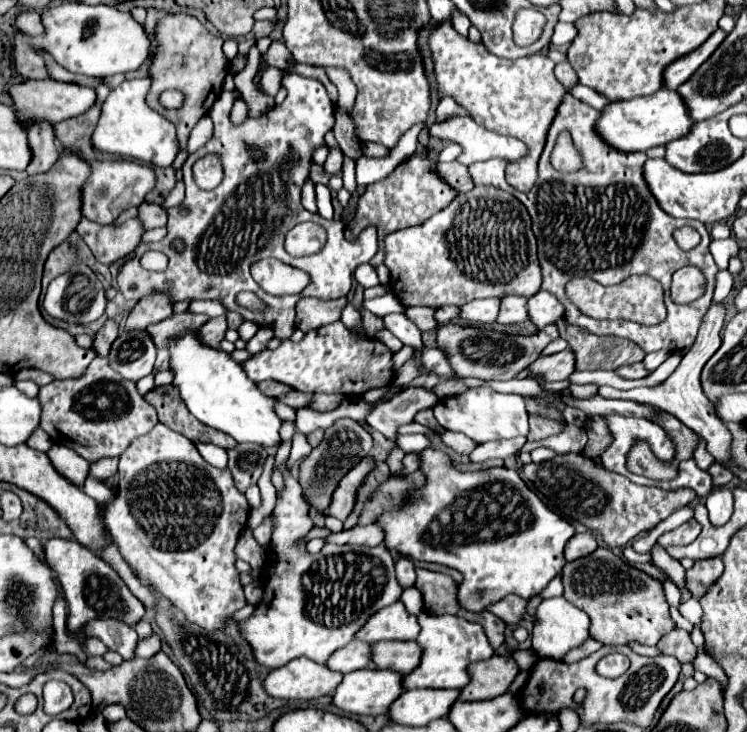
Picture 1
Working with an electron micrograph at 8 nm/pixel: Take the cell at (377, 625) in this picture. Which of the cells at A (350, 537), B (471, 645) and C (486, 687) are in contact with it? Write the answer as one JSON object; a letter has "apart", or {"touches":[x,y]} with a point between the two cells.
{"A":"apart","B":{"touches":[418,627]},"C":"apart"}

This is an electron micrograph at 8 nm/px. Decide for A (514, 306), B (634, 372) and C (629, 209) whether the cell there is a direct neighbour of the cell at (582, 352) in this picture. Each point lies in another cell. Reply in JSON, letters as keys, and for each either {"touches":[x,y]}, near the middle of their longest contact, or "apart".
{"A":"apart","B":{"touches":[628,364]},"C":{"touches":[606,334]}}

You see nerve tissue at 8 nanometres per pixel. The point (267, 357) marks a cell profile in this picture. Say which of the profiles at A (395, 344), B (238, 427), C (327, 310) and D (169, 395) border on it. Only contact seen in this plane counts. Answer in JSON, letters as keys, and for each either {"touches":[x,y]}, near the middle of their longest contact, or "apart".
{"A":{"touches":[384,344]},"B":{"touches":[247,375]},"C":{"touches":[322,326]},"D":"apart"}

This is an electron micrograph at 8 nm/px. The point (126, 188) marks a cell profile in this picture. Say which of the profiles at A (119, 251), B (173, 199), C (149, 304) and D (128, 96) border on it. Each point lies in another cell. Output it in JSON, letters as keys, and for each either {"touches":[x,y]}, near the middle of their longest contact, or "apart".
{"A":{"touches":[96,222]},"B":"apart","C":"apart","D":{"touches":[135,160]}}

